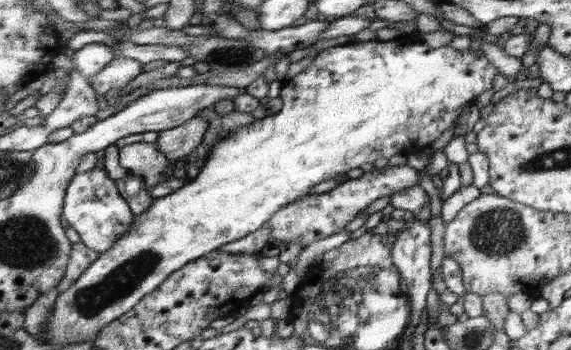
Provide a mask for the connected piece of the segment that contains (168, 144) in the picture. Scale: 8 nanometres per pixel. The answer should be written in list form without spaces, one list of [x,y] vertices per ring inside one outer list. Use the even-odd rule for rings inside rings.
[[[195,117],[178,127],[159,132],[154,145],[158,151],[165,153],[167,159],[175,161],[195,151],[203,142],[208,122]]]

